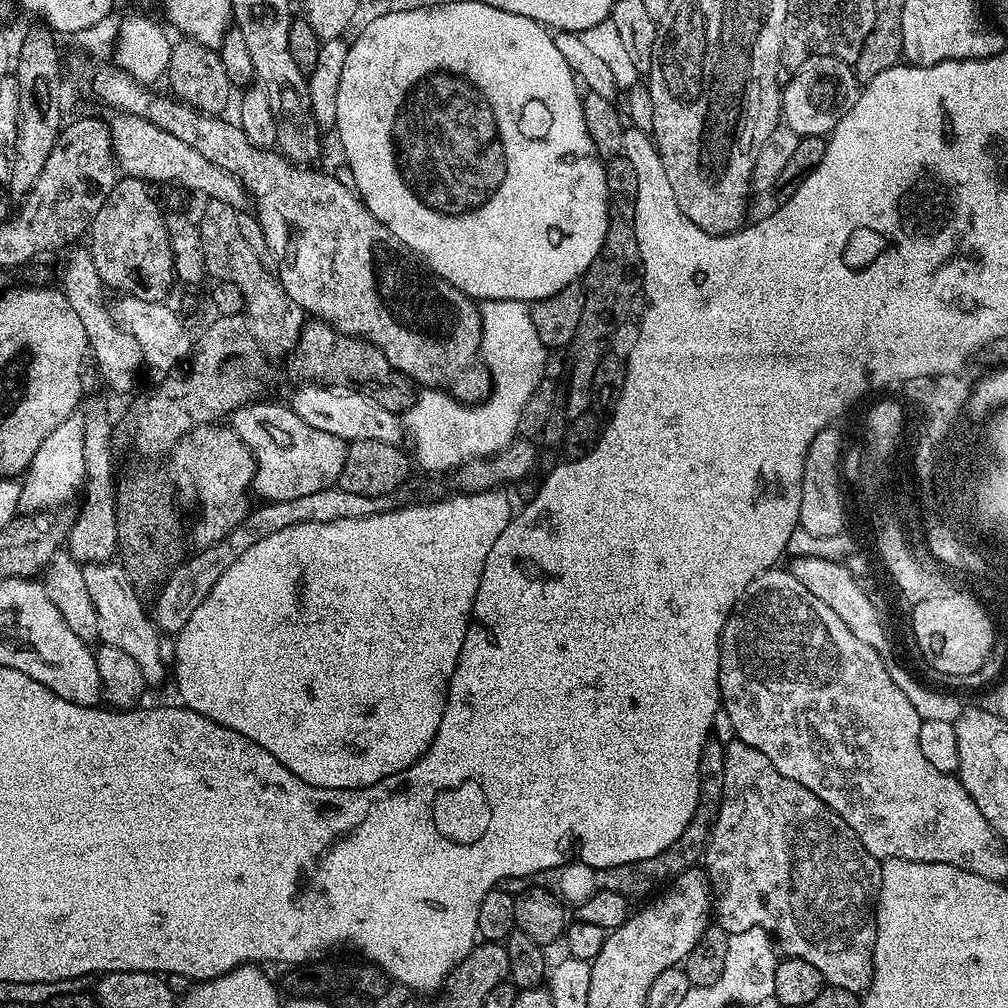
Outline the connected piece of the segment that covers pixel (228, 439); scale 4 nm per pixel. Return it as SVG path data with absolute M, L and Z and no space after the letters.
M216 422L203 424L181 437L174 448L180 480L186 487L192 488L200 503L200 517L192 528L192 536L200 546L216 544L246 519L250 511L248 496L252 480L256 477L256 459L250 449L237 438L231 427L219 426Z

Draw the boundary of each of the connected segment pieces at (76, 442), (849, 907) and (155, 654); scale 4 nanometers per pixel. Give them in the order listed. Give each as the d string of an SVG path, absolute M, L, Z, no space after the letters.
M72 415L66 422L62 422L62 426L58 426L58 430L54 430L54 434L49 434L42 446L38 446L32 464L27 472L23 473L22 483L18 488L23 507L28 507L28 510L52 510L55 509L55 504L66 503L75 492L77 495L78 489L86 479L84 421L83 415Z
M733 742L727 745L723 749L723 767L722 774L724 774L724 785L720 788L720 813L714 816L711 821L712 834L708 838L708 846L702 857L703 863L706 865L706 871L708 874L708 882L710 885L710 891L714 901L714 916L722 927L725 928L729 934L734 932L741 932L742 930L750 930L751 928L760 928L764 932L771 934L774 937L775 943L779 945L781 949L785 948L787 955L794 960L805 960L810 962L810 966L814 966L814 970L818 970L824 975L825 985L841 988L847 992L854 992L857 994L863 993L868 987L868 981L872 974L872 951L874 950L874 942L876 941L876 902L880 899L880 865L881 861L870 854L870 850L866 850L866 846L862 846L862 842L854 834L854 830L850 830L850 826L845 820L839 816L838 813L832 808L827 808L822 801L815 796L810 790L806 790L806 786L802 786L798 782L794 782L790 778L786 778L782 774L778 774L778 770L770 762L770 758L766 758L766 754L762 754L757 748L751 748L748 744L741 744L739 742Z
M119 563L85 564L82 568L86 578L86 590L90 590L90 602L98 614L99 639L110 646L118 646L125 654L130 654L142 672L145 685L160 684L164 680L164 664L160 661L160 640L158 629L144 613L142 597L134 590L130 578Z

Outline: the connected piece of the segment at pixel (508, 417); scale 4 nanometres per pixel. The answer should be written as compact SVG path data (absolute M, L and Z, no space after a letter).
M486 300L479 305L480 321L482 322L482 334L480 335L480 354L488 371L492 373L492 391L487 399L490 402L488 416L490 422L496 424L506 434L512 432L513 424L516 424L517 413L520 405L524 403L525 396L532 391L532 385L540 372L540 364L544 364L544 352L540 352L540 344L537 343L536 334L532 331L532 325L528 322L527 313L529 305L523 300Z

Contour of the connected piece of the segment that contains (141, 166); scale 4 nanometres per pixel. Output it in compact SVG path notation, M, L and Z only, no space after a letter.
M116 112L113 117L113 120L107 121L108 131L112 133L112 155L124 176L135 176L137 180L145 182L173 180L192 192L201 192L220 204L229 204L236 209L246 200L244 187L229 172L214 166L210 158L202 158L192 144L182 142L182 138L174 138L174 134L154 126L143 116Z

